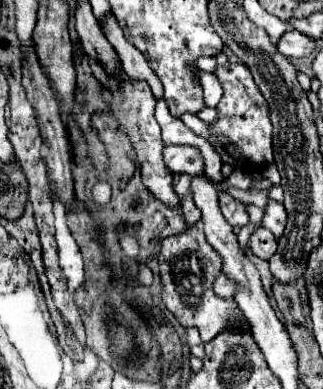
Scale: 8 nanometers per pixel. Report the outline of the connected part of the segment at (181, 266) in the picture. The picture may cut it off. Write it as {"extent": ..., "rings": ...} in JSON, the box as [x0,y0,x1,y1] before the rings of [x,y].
{"extent":[158,227,250,343],"rings":[[[190,227],[182,235],[164,239],[158,261],[164,289],[164,305],[180,321],[182,327],[196,327],[204,343],[212,341],[216,335],[232,327],[250,331],[250,323],[240,307],[234,303],[234,299],[224,299],[214,293],[212,285],[216,275],[222,271],[222,257],[206,241],[202,229]]]}

